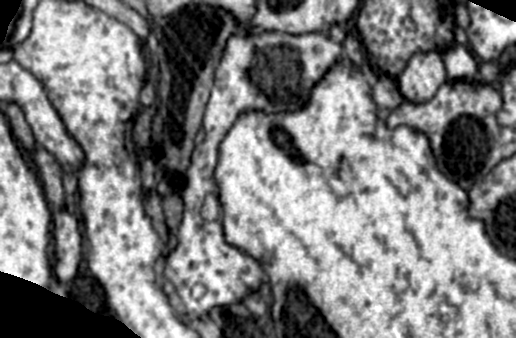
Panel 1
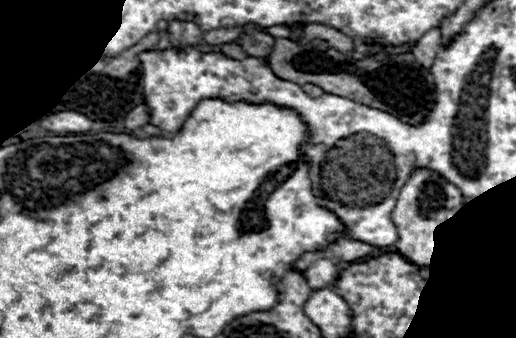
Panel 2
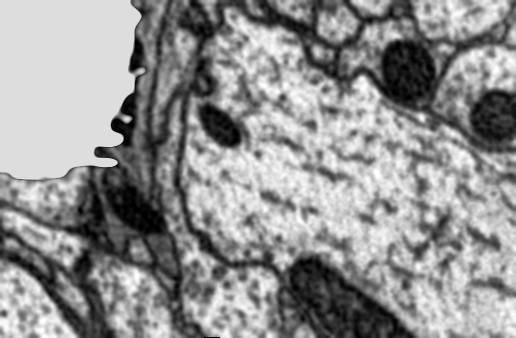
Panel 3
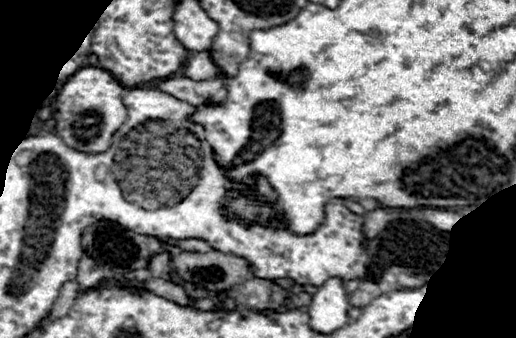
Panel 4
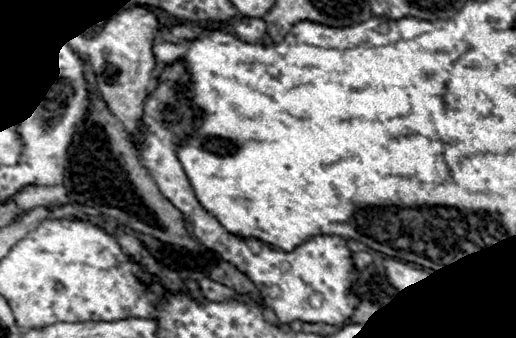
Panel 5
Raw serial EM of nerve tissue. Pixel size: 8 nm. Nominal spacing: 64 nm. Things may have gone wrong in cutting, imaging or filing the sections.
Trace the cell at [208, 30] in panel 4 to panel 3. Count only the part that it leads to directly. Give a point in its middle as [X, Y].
[336, 23]

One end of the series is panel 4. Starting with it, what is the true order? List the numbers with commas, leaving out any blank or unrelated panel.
4, 2, 1, 5, 3

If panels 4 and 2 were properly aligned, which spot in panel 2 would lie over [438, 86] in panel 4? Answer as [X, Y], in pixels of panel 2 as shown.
[80, 257]

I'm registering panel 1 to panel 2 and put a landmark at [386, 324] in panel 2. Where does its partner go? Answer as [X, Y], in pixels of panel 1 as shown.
[424, 23]

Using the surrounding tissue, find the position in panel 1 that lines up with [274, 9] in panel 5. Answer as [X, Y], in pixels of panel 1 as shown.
[421, 102]

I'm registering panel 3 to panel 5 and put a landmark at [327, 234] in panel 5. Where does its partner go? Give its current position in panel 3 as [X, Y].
[270, 268]

